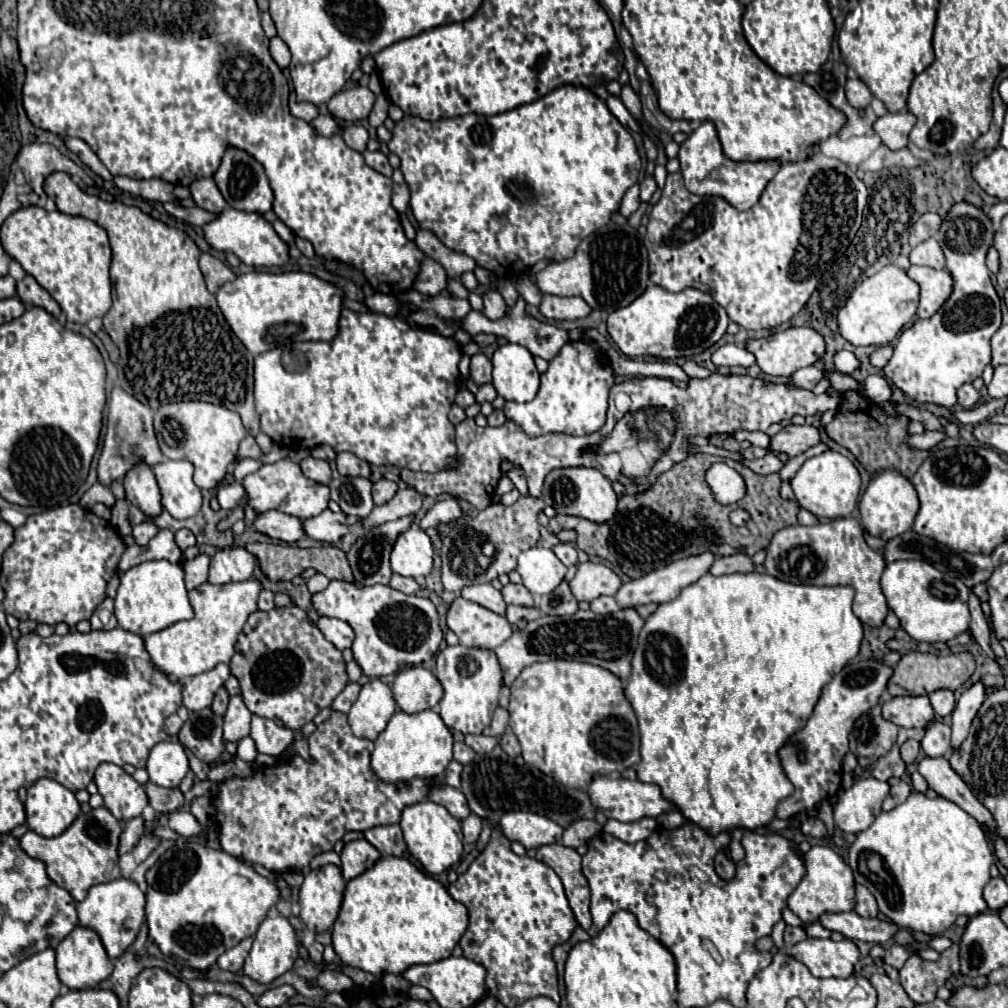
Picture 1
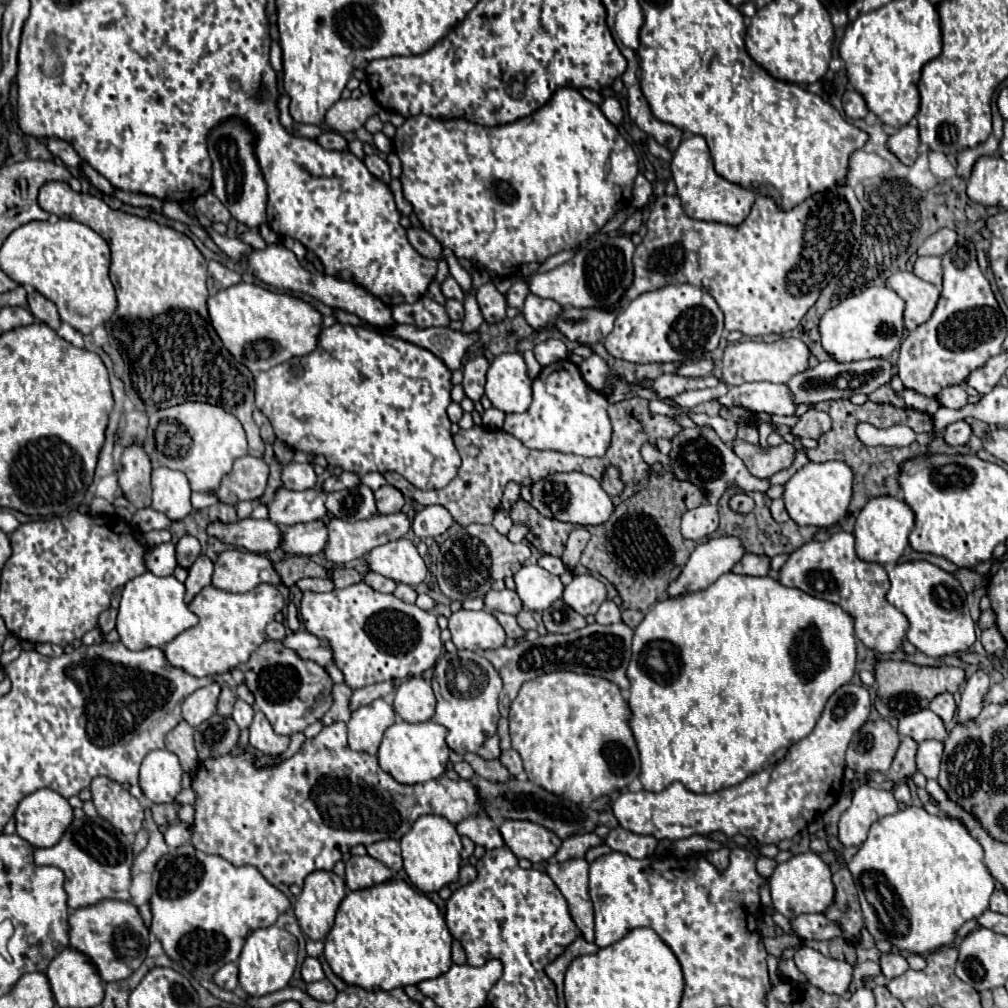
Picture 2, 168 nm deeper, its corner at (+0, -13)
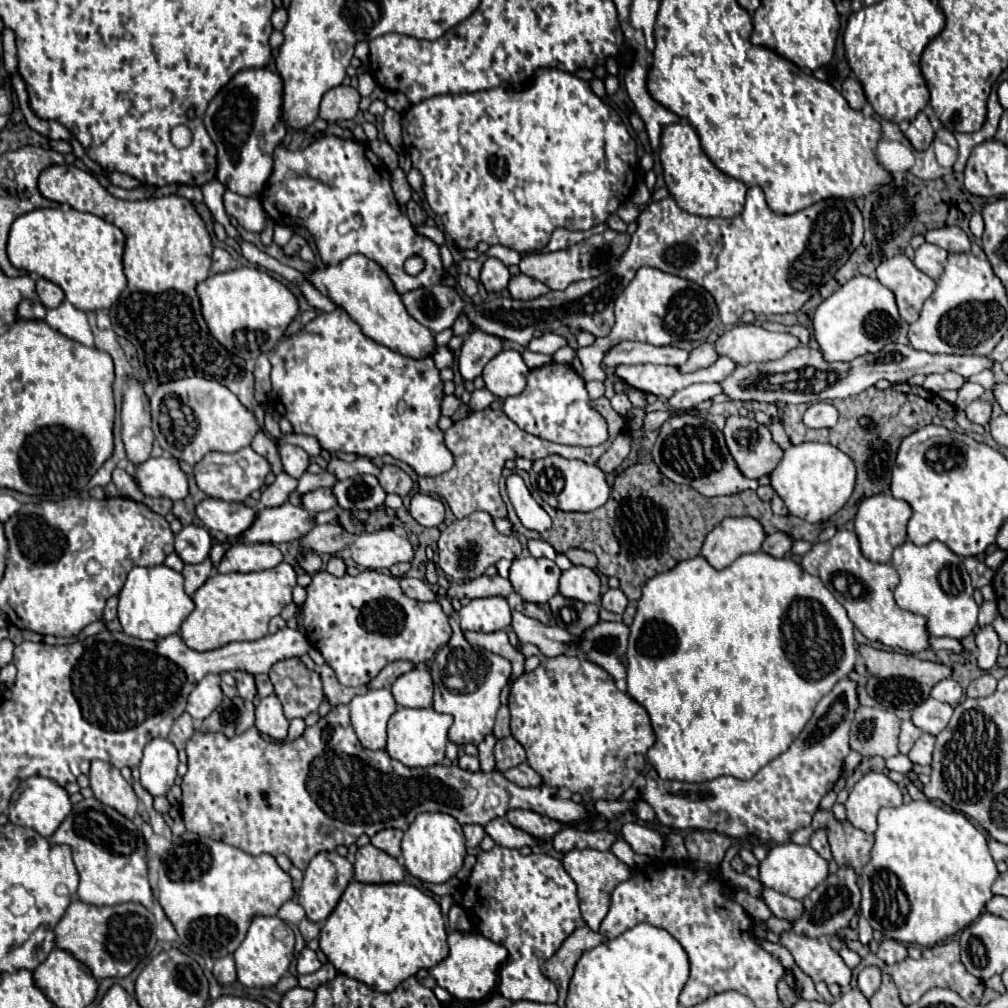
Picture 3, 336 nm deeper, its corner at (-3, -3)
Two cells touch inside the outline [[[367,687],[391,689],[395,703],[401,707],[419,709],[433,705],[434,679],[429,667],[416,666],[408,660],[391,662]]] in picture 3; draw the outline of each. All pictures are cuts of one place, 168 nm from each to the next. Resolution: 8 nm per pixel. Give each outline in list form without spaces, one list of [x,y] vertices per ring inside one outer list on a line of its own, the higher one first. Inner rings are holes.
[[[396,660],[396,662],[391,662],[391,664],[379,672],[379,675],[377,675],[376,678],[369,682],[367,687],[370,690],[378,688],[390,689],[399,676],[406,674],[415,667],[416,664],[408,662],[408,660]]]
[[[425,665],[399,676],[390,689],[398,706],[419,709],[433,705],[434,679]]]

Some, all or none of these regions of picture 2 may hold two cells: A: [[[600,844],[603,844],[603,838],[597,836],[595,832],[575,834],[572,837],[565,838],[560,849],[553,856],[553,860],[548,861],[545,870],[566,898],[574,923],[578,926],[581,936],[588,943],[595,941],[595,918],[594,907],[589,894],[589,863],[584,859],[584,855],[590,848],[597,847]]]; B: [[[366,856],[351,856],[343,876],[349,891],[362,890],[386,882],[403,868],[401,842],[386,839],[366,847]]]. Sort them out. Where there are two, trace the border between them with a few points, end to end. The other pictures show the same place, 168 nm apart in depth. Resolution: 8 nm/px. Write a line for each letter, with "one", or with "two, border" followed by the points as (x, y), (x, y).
A: two, border (583, 859), (568, 859), (553, 860)
B: two, border (367, 854), (381, 861), (393, 875)

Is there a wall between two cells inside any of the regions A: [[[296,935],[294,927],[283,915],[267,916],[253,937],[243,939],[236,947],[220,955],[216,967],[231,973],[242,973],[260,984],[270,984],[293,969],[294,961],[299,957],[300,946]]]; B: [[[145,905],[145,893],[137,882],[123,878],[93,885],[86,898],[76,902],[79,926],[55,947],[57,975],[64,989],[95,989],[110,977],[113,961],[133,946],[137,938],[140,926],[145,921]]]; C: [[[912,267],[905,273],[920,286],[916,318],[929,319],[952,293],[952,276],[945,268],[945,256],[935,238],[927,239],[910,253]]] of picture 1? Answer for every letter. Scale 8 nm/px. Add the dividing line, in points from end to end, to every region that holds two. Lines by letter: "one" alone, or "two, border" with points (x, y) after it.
A: two, border (253, 937), (249, 952), (243, 960), (242, 972)
B: two, border (79, 926), (91, 928), (96, 933), (104, 951), (112, 961)
C: two, border (912, 265), (926, 265), (936, 269), (944, 268)

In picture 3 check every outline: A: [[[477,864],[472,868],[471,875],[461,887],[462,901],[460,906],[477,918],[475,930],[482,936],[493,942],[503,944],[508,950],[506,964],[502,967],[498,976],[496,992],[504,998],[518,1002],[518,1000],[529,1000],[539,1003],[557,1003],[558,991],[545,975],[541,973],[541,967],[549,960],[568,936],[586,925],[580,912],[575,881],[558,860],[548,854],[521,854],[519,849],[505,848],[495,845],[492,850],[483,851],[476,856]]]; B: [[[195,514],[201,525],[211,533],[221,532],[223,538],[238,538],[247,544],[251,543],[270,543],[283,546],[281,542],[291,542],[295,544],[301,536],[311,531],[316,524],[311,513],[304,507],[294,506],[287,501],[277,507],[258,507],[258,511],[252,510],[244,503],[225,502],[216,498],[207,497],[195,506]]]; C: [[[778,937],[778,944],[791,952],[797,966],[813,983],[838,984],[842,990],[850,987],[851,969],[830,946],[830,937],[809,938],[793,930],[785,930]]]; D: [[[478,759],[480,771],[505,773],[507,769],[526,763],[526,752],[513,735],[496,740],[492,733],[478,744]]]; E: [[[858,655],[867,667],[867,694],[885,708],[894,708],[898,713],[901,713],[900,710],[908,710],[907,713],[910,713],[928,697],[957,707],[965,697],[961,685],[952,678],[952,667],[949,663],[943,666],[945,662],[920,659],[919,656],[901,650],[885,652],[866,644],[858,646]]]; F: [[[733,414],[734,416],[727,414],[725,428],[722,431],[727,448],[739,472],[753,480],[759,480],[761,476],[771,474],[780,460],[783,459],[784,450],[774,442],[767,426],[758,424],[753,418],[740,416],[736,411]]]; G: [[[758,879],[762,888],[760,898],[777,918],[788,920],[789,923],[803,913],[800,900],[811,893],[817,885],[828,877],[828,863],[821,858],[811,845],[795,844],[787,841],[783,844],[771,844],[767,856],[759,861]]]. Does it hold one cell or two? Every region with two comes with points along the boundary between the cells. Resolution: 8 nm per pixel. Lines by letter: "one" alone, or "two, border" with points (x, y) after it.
A: one
B: two, border (256, 512), (253, 522), (239, 538)
C: one
D: two, border (497, 740), (492, 750), (496, 769)
E: two, border (951, 677), (941, 679), (930, 690), (930, 696)
F: one
G: two, border (762, 887), (770, 887), (799, 900)

